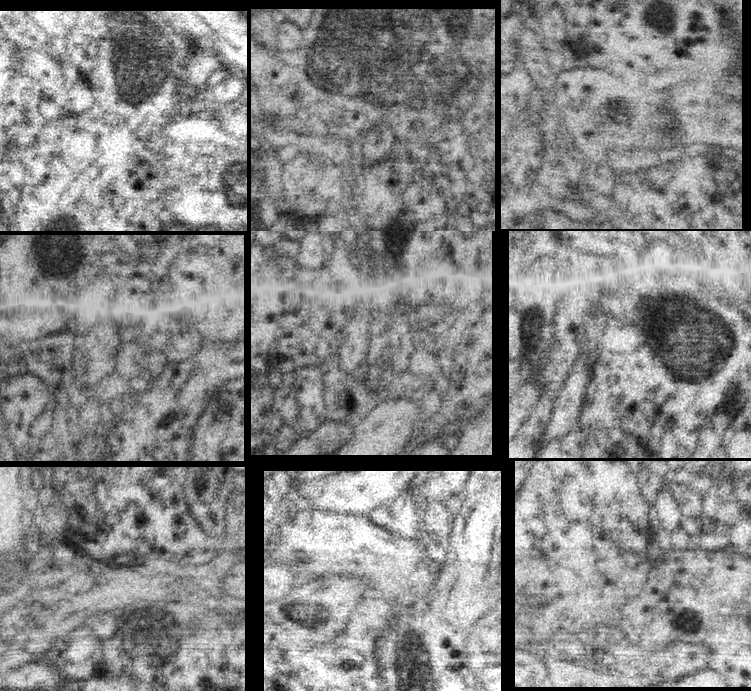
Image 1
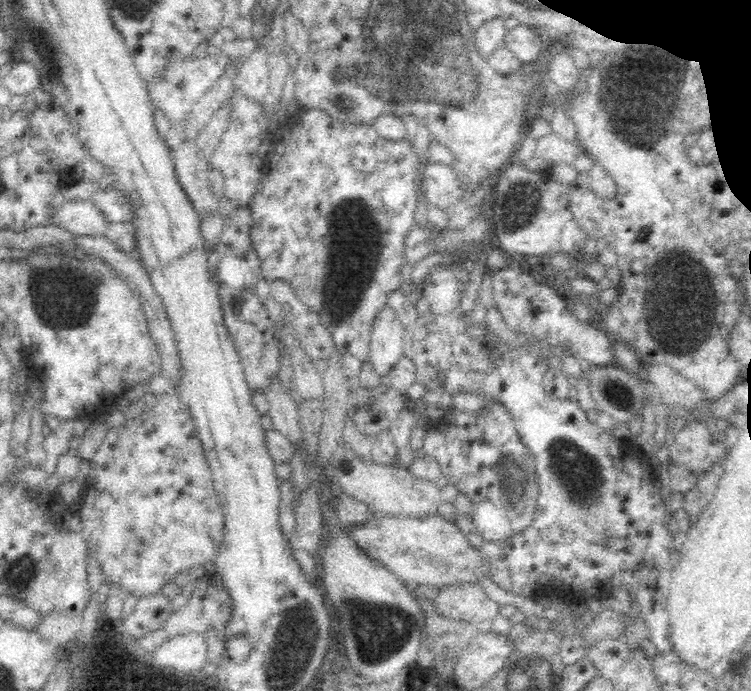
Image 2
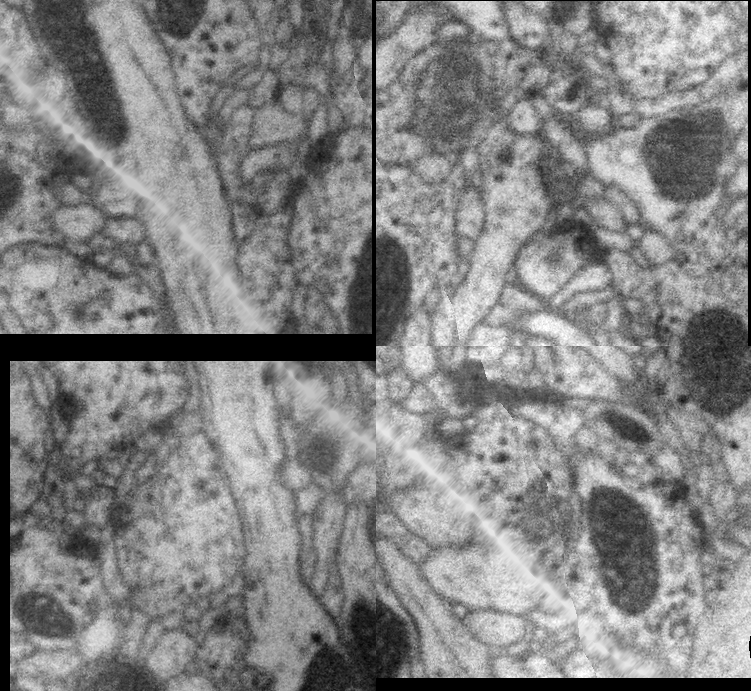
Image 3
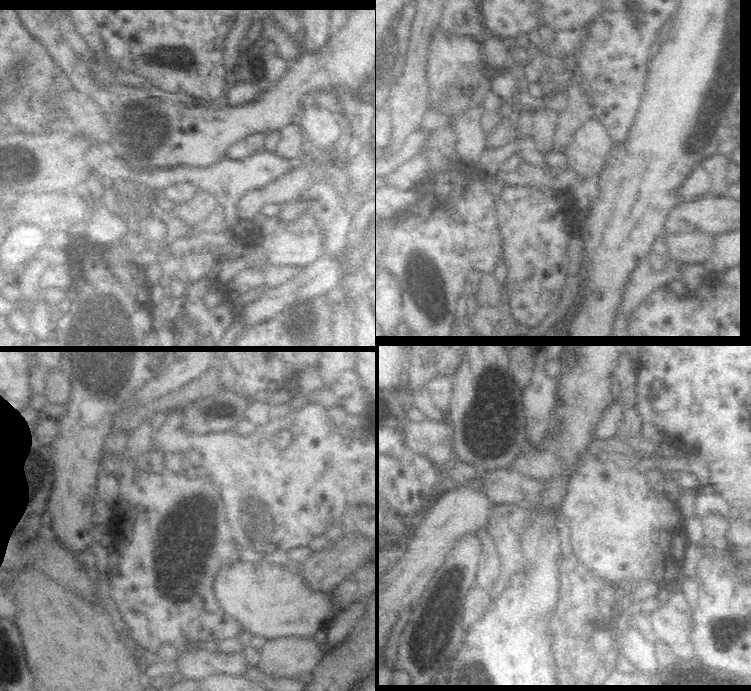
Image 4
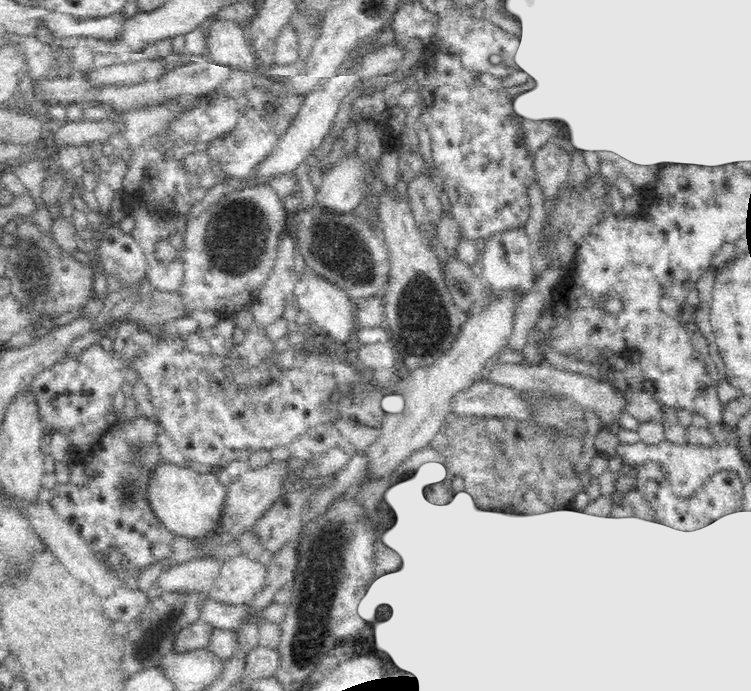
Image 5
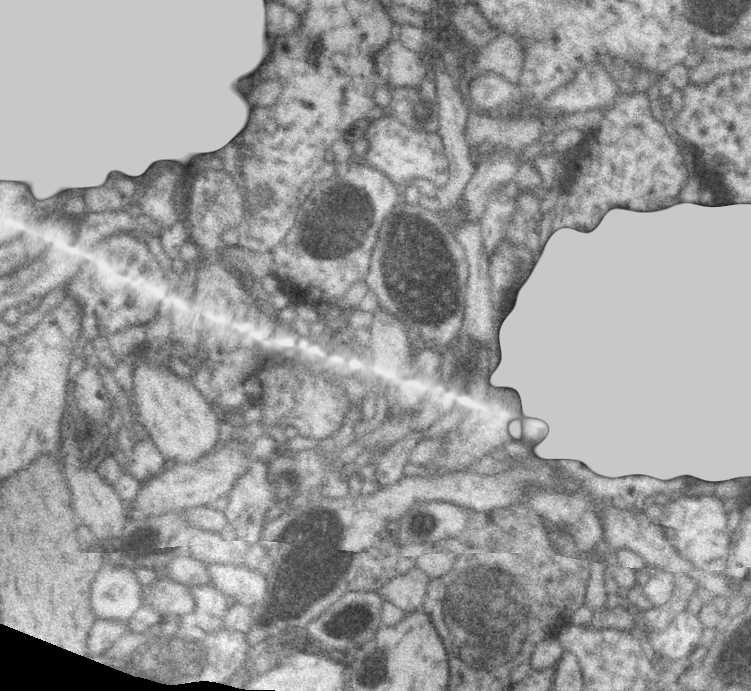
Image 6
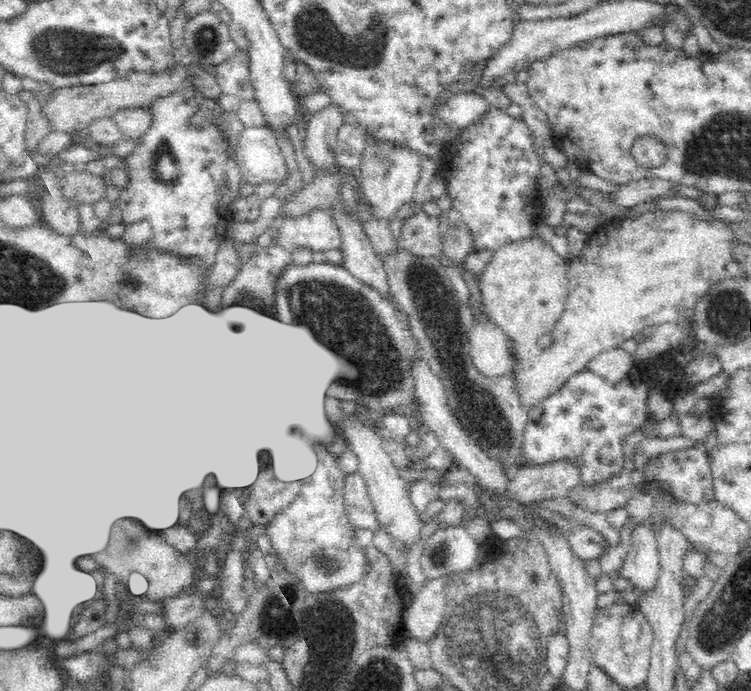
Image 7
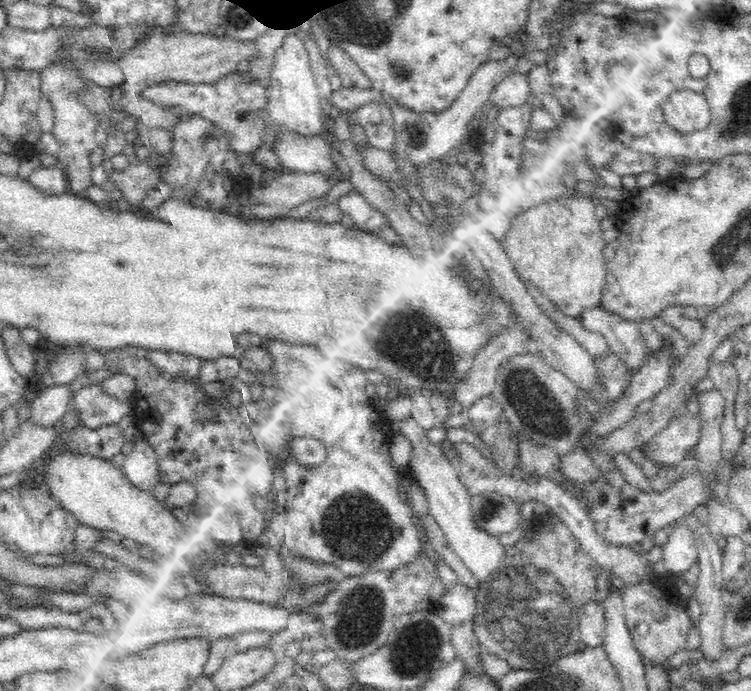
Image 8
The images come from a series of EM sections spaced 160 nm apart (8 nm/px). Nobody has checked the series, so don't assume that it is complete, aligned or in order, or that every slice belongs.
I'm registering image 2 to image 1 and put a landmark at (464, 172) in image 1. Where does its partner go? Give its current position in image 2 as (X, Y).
(298, 152)

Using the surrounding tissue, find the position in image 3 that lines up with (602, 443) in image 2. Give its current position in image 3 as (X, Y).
(639, 488)

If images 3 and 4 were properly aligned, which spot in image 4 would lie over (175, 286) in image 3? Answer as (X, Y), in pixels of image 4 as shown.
(618, 303)

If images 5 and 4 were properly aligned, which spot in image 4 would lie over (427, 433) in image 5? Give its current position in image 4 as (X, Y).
(484, 522)

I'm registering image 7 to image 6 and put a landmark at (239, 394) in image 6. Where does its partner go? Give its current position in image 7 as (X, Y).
(215, 533)

